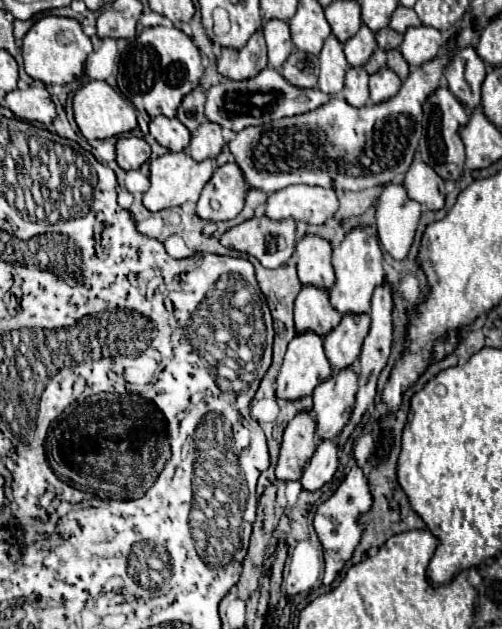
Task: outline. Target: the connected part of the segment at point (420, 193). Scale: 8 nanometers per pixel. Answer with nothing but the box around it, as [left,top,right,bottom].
[404,162,444,210]

